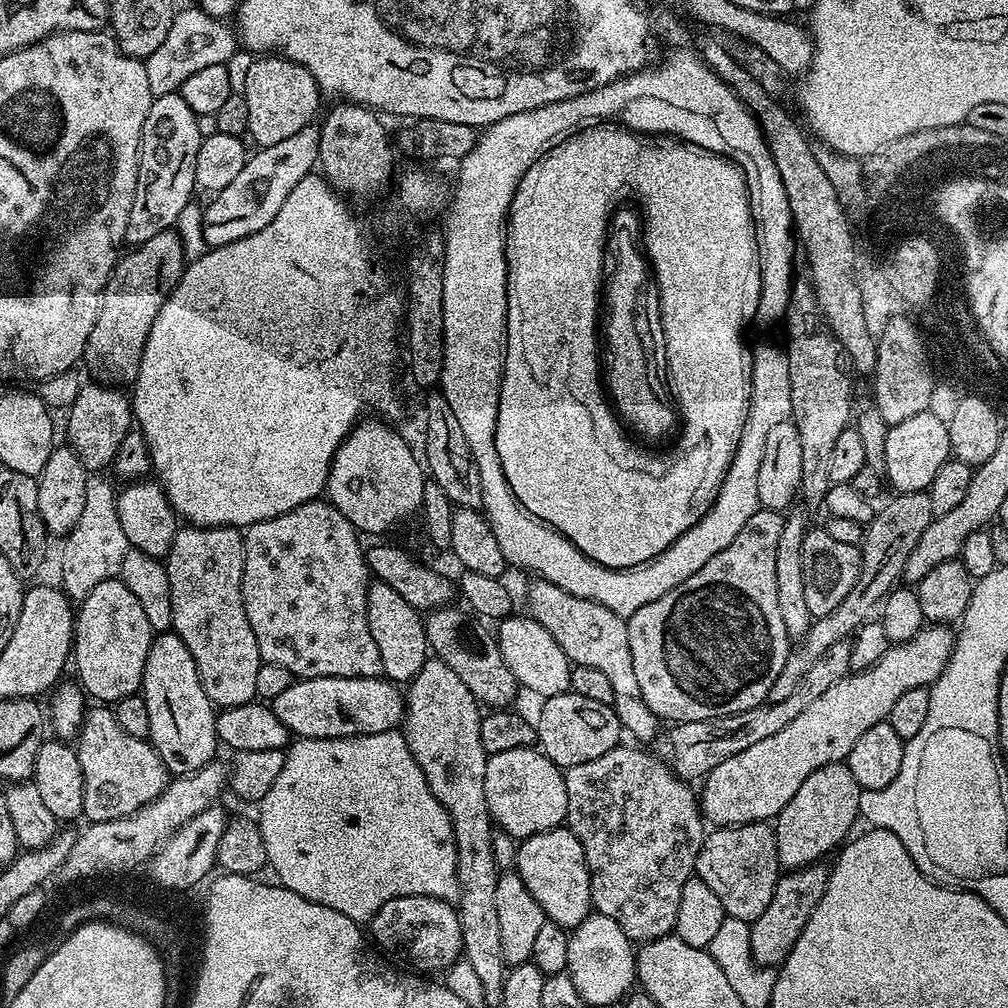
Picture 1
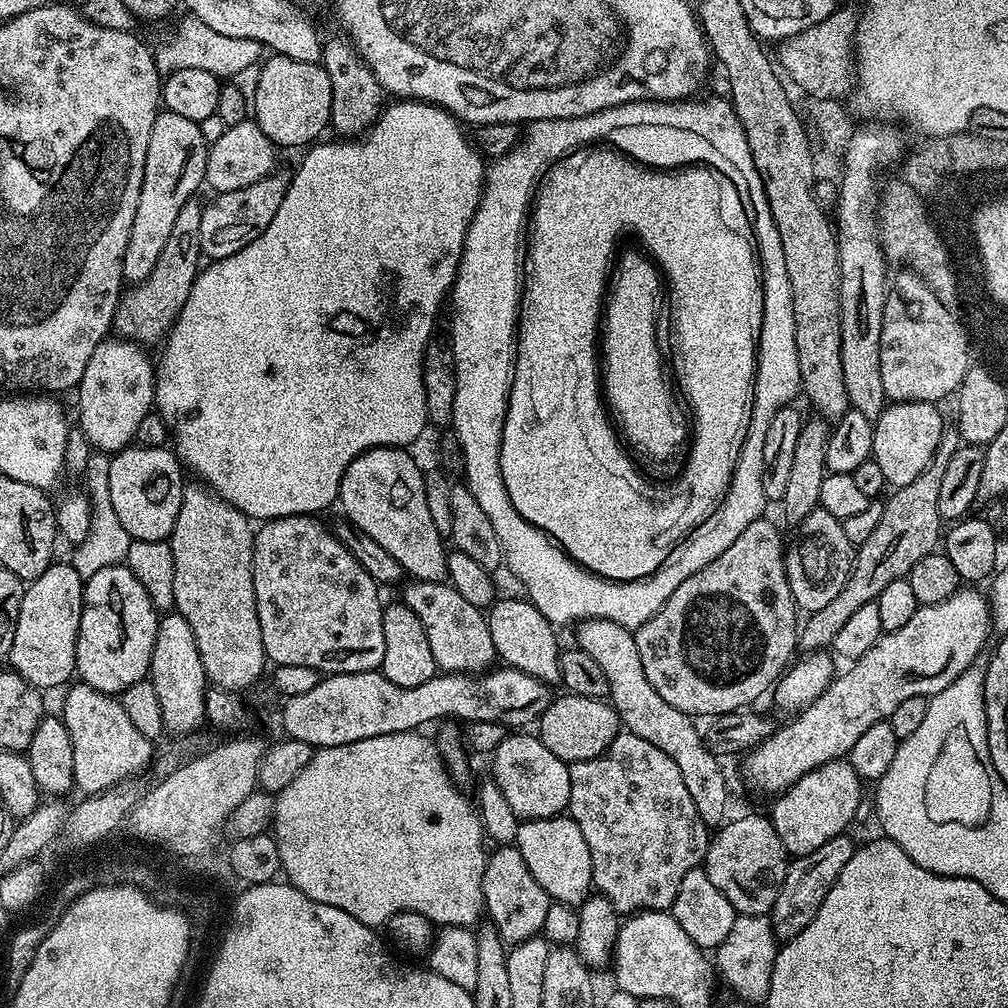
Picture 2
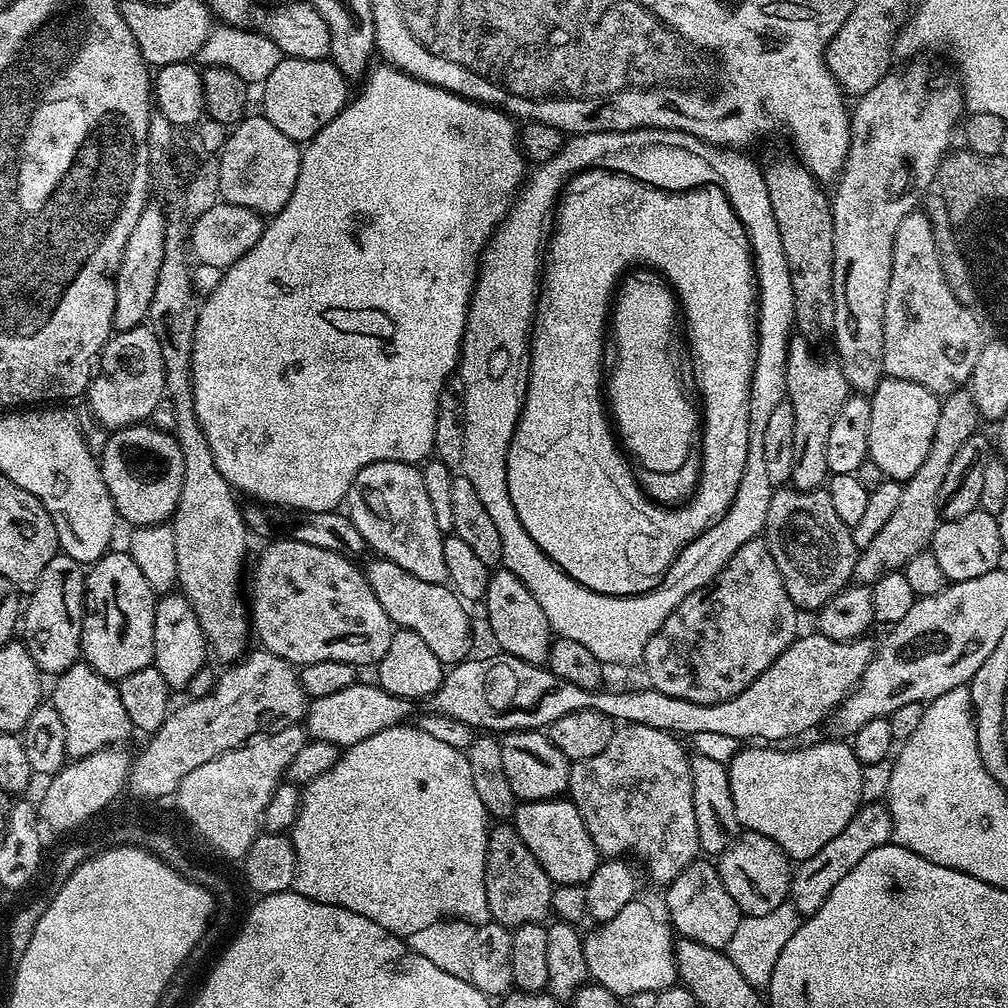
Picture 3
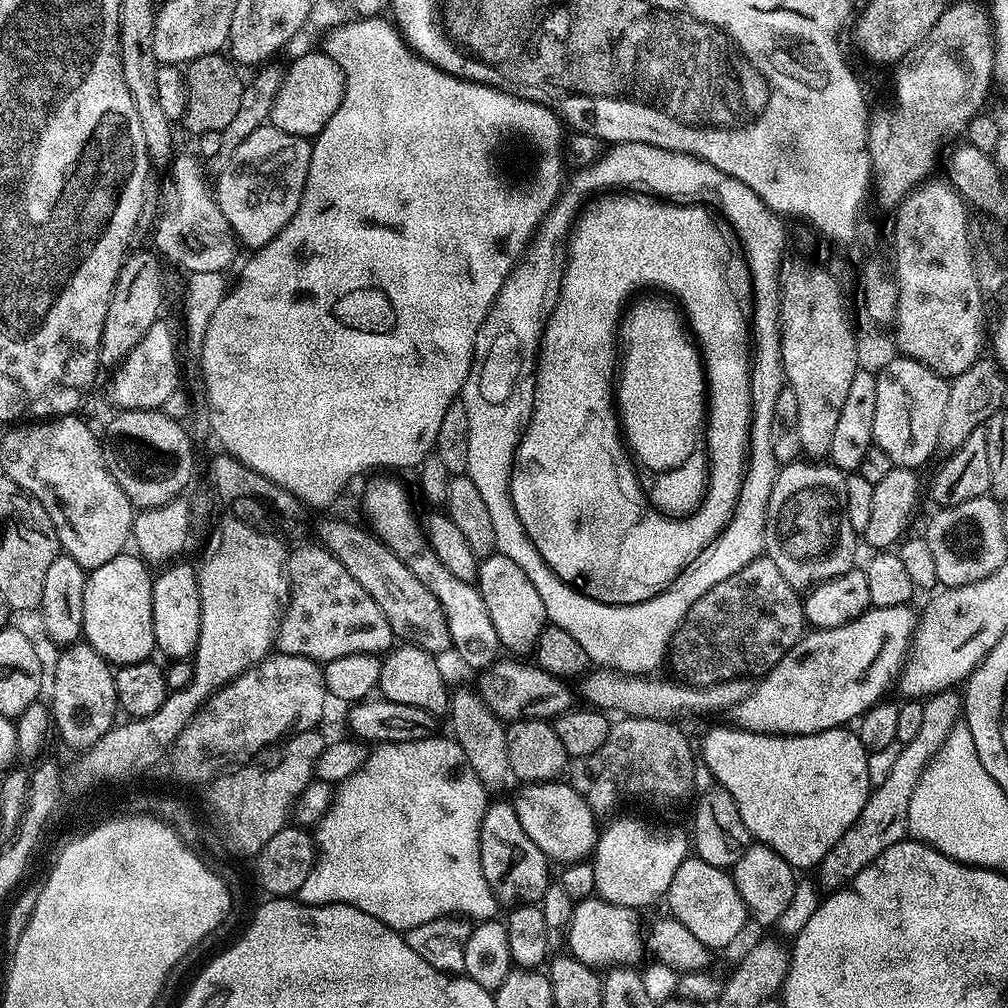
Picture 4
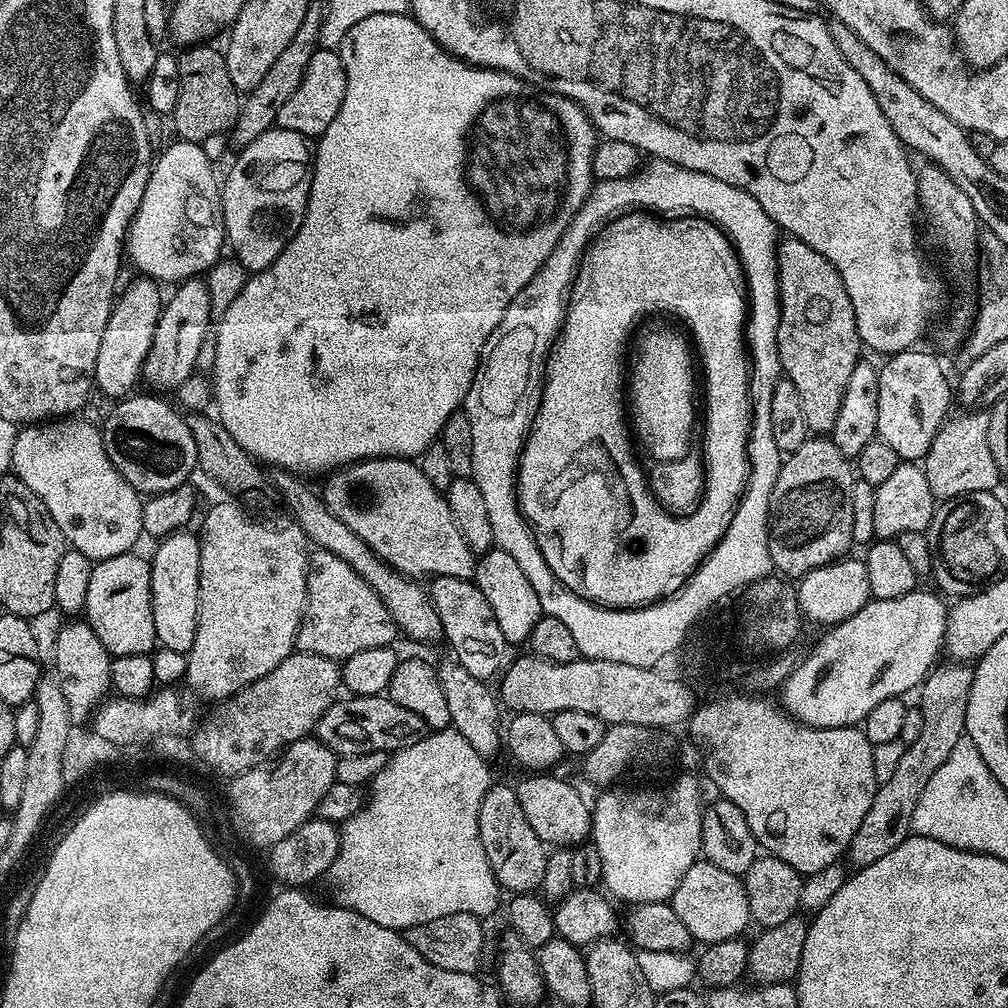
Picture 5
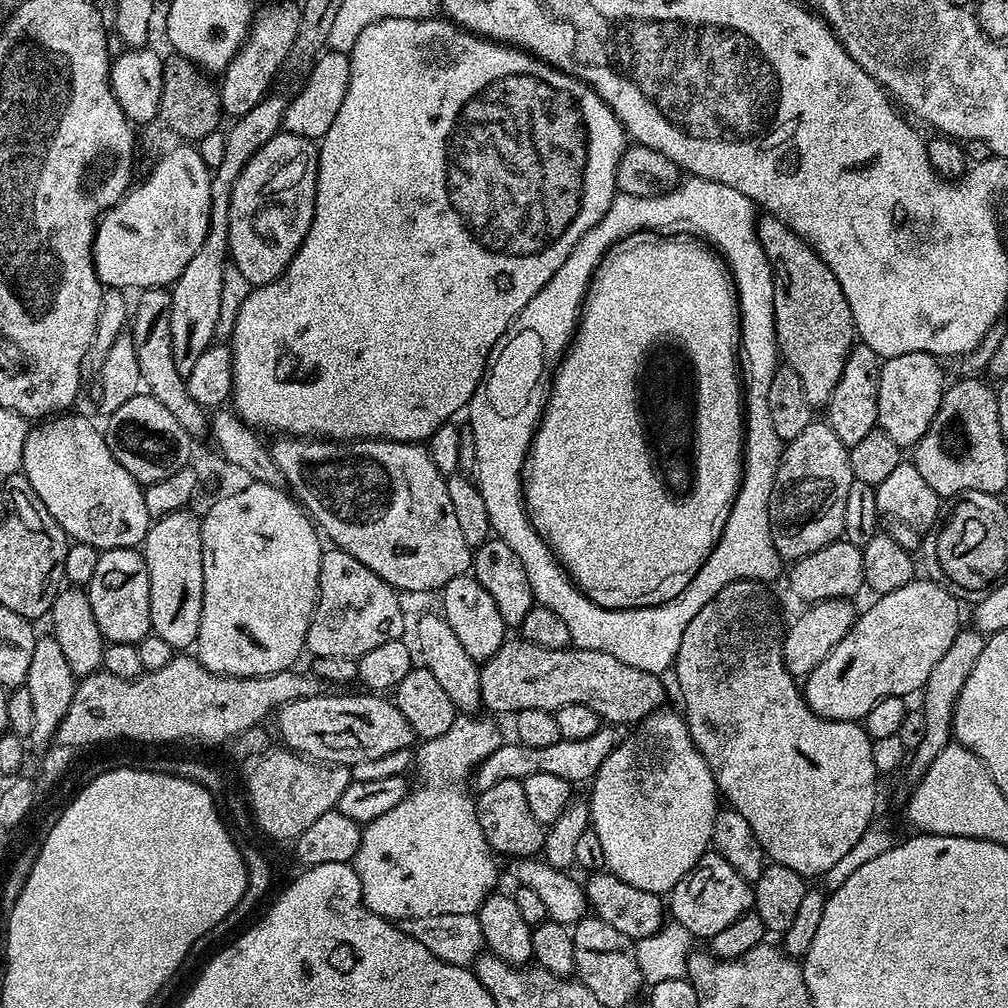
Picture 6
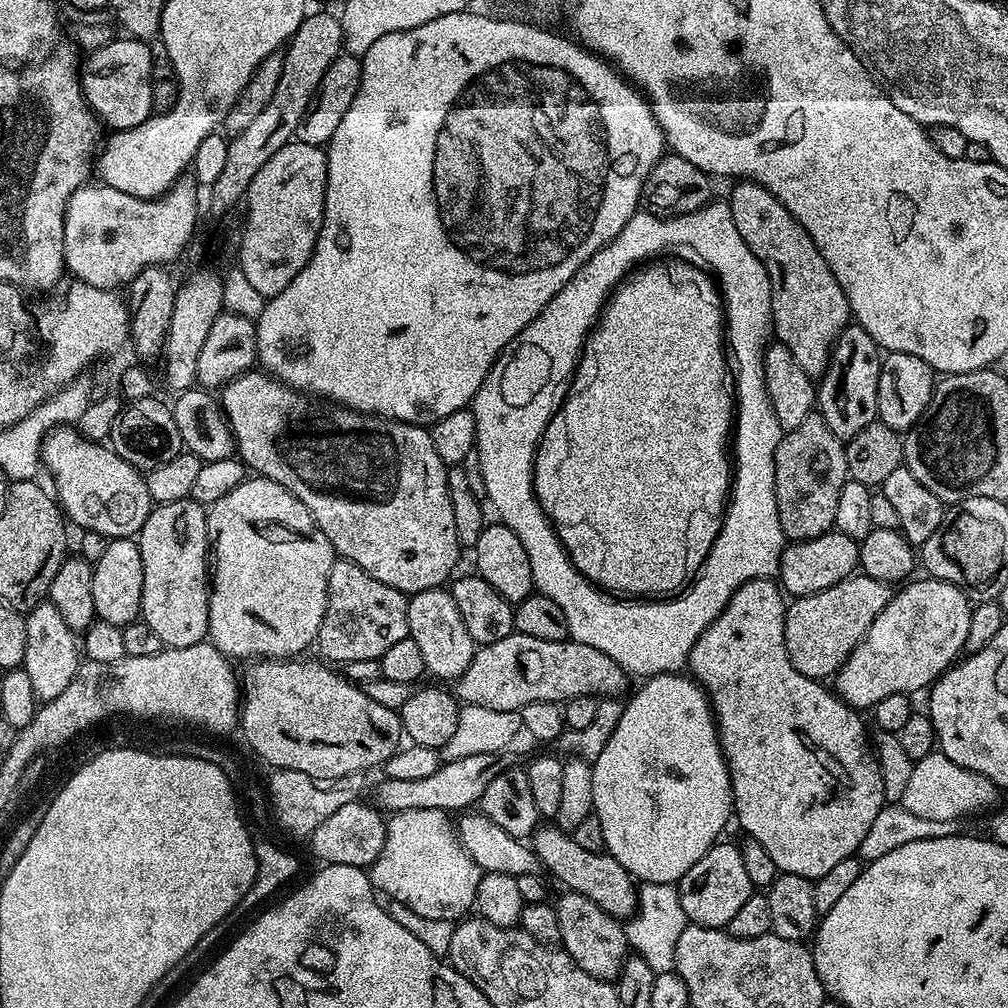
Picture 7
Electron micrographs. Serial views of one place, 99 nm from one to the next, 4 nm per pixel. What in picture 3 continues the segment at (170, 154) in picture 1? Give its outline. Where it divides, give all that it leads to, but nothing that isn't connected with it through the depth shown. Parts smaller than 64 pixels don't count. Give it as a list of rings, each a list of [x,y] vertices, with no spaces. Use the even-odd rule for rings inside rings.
[[[149,202],[144,205],[142,214],[134,230],[130,230],[130,238],[122,250],[122,262],[116,271],[116,305],[112,315],[112,327],[116,332],[141,327],[148,318],[150,302],[154,298],[154,286],[158,286],[158,270],[162,270],[164,261],[168,225],[165,209],[157,204]]]

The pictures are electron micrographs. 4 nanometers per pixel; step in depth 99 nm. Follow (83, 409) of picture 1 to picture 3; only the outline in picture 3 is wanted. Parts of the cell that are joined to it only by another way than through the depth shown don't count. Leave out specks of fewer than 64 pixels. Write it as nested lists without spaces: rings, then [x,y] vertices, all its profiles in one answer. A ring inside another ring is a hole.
[[[147,326],[131,328],[125,332],[116,332],[104,346],[98,361],[98,371],[88,385],[86,403],[95,416],[95,423],[108,430],[129,428],[131,424],[139,424],[151,417],[154,406],[165,399],[166,370],[162,366],[162,346],[158,338]]]

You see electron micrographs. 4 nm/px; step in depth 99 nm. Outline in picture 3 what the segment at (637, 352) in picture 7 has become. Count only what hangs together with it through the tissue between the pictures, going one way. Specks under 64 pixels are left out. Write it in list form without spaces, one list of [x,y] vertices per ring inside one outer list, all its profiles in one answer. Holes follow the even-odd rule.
[[[585,168],[583,172],[578,172],[564,185],[562,195],[558,201],[558,207],[554,212],[554,228],[556,224],[556,233],[551,233],[550,239],[546,244],[546,259],[542,264],[542,283],[538,289],[538,307],[534,313],[534,331],[530,337],[530,359],[528,361],[528,389],[526,390],[526,398],[524,399],[524,409],[520,412],[520,423],[517,424],[514,430],[514,438],[510,442],[510,450],[508,451],[508,489],[510,490],[510,502],[514,502],[514,510],[518,510],[518,518],[522,518],[522,526],[526,526],[526,534],[530,534],[530,538],[534,538],[534,542],[538,542],[541,551],[545,553],[568,576],[574,578],[579,584],[586,586],[598,593],[606,593],[608,596],[640,596],[643,592],[649,592],[650,589],[657,583],[658,578],[663,577],[664,573],[676,559],[676,555],[690,543],[696,540],[706,531],[712,524],[717,524],[720,519],[726,514],[726,510],[734,502],[734,494],[738,494],[738,482],[742,482],[742,470],[746,470],[746,454],[748,453],[748,403],[750,402],[750,390],[752,389],[752,371],[756,365],[756,317],[758,315],[758,289],[756,286],[756,274],[754,271],[754,257],[752,249],[748,246],[748,232],[742,226],[742,222],[736,217],[736,211],[732,209],[732,203],[729,202],[727,195],[717,187],[705,186],[700,188],[692,188],[688,191],[669,192],[662,189],[654,188],[642,181],[636,180],[634,177],[620,175],[617,172],[609,172],[604,168]],[[628,260],[652,260],[652,264],[660,264],[660,268],[668,268],[668,276],[672,276],[672,280],[676,280],[676,284],[680,284],[680,292],[683,293],[684,304],[687,304],[688,324],[691,324],[692,345],[695,347],[696,353],[696,371],[700,377],[700,383],[704,387],[704,396],[708,396],[708,448],[702,454],[700,462],[700,483],[696,486],[696,491],[692,493],[687,502],[681,503],[679,506],[661,506],[655,502],[650,502],[645,496],[642,489],[630,490],[635,484],[630,484],[630,477],[634,474],[626,474],[626,470],[630,467],[629,461],[625,459],[616,449],[616,440],[612,437],[612,432],[608,429],[610,423],[609,417],[606,417],[602,412],[596,412],[596,404],[602,403],[600,397],[600,385],[602,381],[596,376],[596,360],[600,360],[600,320],[604,320],[604,296],[608,296],[608,288],[612,288],[612,276],[616,272],[620,272],[620,268],[624,268],[624,264],[628,264]]]

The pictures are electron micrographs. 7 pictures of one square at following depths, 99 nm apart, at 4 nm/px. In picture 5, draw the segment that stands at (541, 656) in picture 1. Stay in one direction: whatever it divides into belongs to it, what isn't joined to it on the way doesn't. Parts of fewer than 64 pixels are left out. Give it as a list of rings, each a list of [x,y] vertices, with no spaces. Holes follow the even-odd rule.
[[[493,546],[477,559],[474,582],[478,590],[482,590],[486,602],[490,602],[490,610],[494,610],[494,622],[498,622],[498,630],[502,630],[505,642],[509,645],[527,642],[534,626],[538,626],[542,613],[538,594],[534,594],[534,586],[530,586],[530,578],[526,578],[518,560],[510,558],[506,550]]]

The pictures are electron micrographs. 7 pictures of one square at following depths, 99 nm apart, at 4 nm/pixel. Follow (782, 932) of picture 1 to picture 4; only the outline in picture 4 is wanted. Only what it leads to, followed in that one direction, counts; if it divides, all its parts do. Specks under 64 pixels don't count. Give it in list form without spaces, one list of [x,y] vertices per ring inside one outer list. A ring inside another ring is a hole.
[[[956,690],[937,692],[935,696],[929,696],[923,701],[922,726],[918,730],[918,735],[914,737],[914,742],[903,745],[899,749],[900,753],[893,758],[892,765],[889,766],[888,773],[884,776],[884,781],[881,784],[879,781],[873,787],[872,793],[868,795],[868,801],[862,814],[858,814],[858,818],[850,826],[850,830],[846,830],[846,834],[842,834],[842,838],[838,838],[838,842],[834,842],[834,846],[830,846],[826,858],[822,858],[822,862],[815,869],[814,876],[817,876],[815,879],[821,889],[835,890],[851,885],[852,879],[863,868],[870,866],[874,862],[874,858],[878,858],[890,846],[894,846],[909,835],[908,815],[914,786],[925,765],[940,749],[953,724],[957,723],[961,710],[962,696]]]

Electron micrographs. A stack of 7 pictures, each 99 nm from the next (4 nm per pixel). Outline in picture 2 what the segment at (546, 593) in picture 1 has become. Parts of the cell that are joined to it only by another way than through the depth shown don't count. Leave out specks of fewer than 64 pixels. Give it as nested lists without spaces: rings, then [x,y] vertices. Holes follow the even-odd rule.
[[[581,620],[575,625],[575,643],[606,674],[610,703],[620,716],[620,723],[625,729],[638,738],[646,738],[646,742],[654,742],[662,754],[670,754],[674,758],[678,771],[682,773],[682,782],[686,782],[686,790],[690,790],[690,798],[694,798],[694,806],[709,826],[720,826],[725,823],[728,812],[728,784],[724,781],[724,772],[720,769],[717,753],[709,750],[700,738],[696,729],[697,721],[684,712],[674,710],[670,702],[666,702],[650,686],[646,678],[646,670],[642,670],[642,654],[638,654],[638,642],[629,629],[618,626],[609,620]]]

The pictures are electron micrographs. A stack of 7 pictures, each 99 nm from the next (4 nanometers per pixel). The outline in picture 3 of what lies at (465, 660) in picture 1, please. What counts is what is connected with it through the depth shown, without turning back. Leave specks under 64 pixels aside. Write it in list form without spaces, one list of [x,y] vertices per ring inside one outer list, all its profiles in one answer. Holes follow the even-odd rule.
[[[372,558],[368,568],[366,564],[366,575],[370,582],[370,590],[374,590],[374,598],[382,602],[382,610],[386,610],[393,625],[414,630],[414,634],[418,634],[418,638],[422,638],[422,642],[430,646],[434,658],[438,658],[445,666],[460,664],[463,660],[469,659],[471,652],[468,651],[472,648],[472,620],[464,609],[467,608],[465,601],[461,600],[447,583],[422,582],[422,578],[414,578],[414,574],[402,570],[398,562],[390,562],[383,558]]]

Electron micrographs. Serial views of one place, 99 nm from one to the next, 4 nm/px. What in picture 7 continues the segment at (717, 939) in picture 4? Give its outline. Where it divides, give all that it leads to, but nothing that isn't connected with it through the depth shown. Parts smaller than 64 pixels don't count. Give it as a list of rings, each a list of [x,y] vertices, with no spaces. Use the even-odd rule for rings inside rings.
[[[724,843],[713,844],[711,850],[702,854],[702,858],[694,862],[694,866],[690,866],[690,870],[686,870],[686,874],[678,881],[682,910],[686,918],[698,926],[727,929],[730,918],[738,914],[738,909],[754,891],[739,847],[735,843]]]

